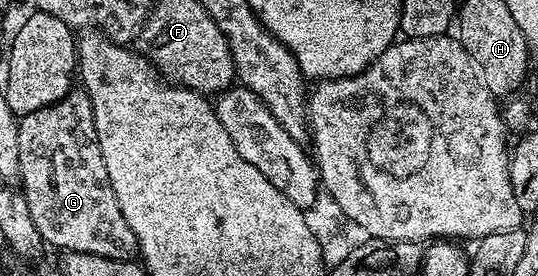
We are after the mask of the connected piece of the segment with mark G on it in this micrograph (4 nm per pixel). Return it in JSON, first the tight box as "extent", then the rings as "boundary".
{"extent":[18,87,138,259],"boundary":[[[73,87],[66,98],[19,117],[18,123],[18,178],[26,194],[26,202],[30,202],[30,218],[34,218],[34,226],[38,226],[38,234],[42,234],[45,245],[52,247],[53,244],[59,250],[67,252],[98,254],[102,258],[133,259],[138,252],[134,230],[130,230],[126,217],[118,206],[114,186],[110,186],[110,174],[106,174],[106,162],[102,158],[102,146],[98,142],[94,126],[94,110],[83,87]]]}

